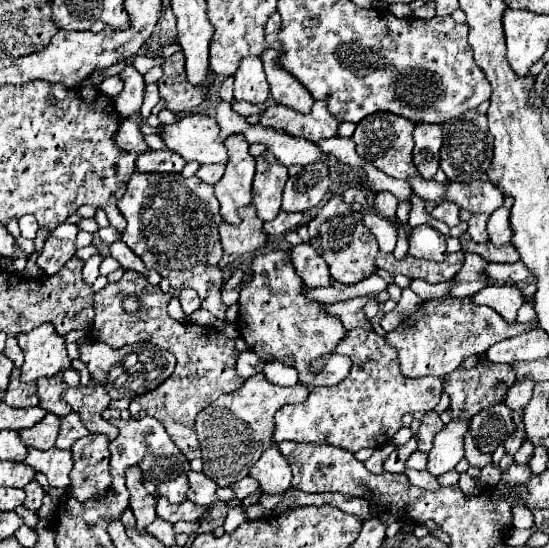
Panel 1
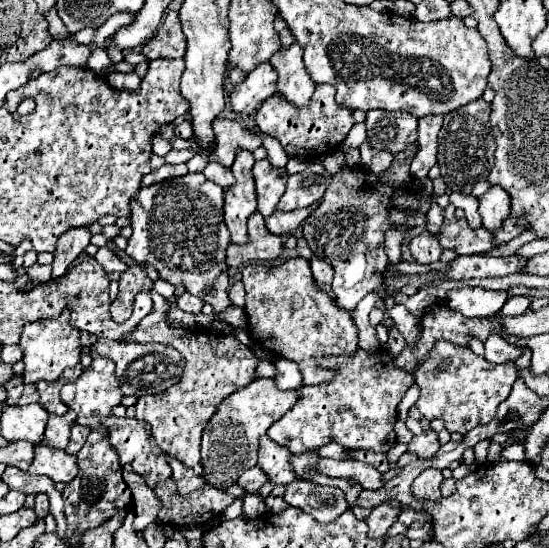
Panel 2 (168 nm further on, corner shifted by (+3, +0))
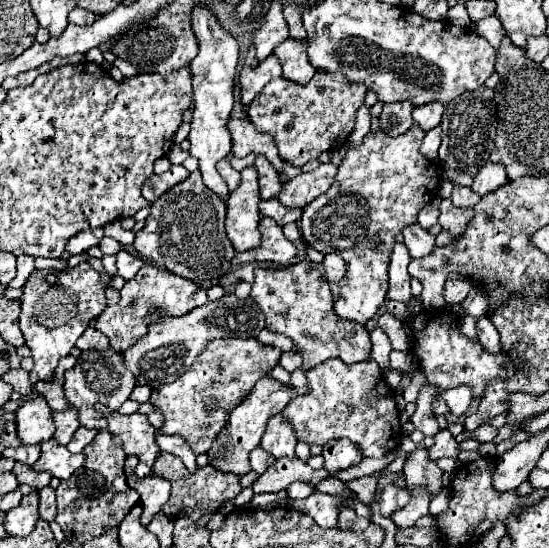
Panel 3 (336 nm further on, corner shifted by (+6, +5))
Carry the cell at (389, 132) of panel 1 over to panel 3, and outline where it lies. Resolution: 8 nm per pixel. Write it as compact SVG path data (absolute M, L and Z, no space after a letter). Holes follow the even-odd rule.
M394 102L394 104L384 104L380 118L380 130L390 134L390 136L400 136L408 132L414 124L412 120L412 108L408 102Z

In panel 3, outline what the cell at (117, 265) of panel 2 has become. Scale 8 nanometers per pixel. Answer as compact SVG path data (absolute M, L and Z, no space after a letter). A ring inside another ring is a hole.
M120 250L114 256L116 256L116 268L118 268L116 274L122 276L124 280L130 280L144 266L144 260L140 260L138 256L128 254L126 250Z

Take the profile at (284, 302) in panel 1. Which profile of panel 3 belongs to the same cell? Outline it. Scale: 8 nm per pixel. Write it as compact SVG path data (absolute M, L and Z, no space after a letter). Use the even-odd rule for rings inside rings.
M310 260L296 262L286 268L256 268L250 298L262 308L266 316L266 328L280 332L294 342L296 352L302 356L302 370L322 364L328 358L340 358L346 364L370 358L370 338L362 324L350 324L342 320L332 304L332 292L322 272L312 266Z

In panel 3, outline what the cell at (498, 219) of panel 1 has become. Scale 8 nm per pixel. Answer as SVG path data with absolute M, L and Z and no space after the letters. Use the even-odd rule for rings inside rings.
M488 162L484 168L480 168L480 172L476 174L474 178L474 184L472 184L472 190L478 194L478 196L486 196L488 192L494 192L498 186L506 184L508 178L506 178L506 172L502 168L502 164L492 164Z

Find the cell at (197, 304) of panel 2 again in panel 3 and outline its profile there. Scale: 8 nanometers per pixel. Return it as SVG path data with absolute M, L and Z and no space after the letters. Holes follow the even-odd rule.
M146 262L132 280L126 280L124 288L120 290L120 302L114 306L106 306L106 310L92 322L92 326L108 336L110 348L114 348L114 352L124 352L128 346L132 346L138 338L142 338L148 332L144 316L154 304L158 304L168 316L182 316L206 302L206 290L196 282L180 278L166 269Z

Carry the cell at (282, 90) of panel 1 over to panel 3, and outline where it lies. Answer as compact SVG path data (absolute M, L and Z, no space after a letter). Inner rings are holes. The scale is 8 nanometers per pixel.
M288 38L276 46L274 54L282 64L286 80L296 84L308 84L310 78L316 74L308 62L306 48L308 48L306 40L294 40L294 38Z

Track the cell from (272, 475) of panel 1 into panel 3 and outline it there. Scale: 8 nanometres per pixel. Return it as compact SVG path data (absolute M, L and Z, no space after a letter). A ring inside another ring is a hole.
M274 416L268 420L268 426L266 426L266 432L262 436L262 442L260 446L270 452L276 460L280 458L296 458L294 454L294 448L296 448L296 434L292 430L290 424L286 424L282 420L282 416Z

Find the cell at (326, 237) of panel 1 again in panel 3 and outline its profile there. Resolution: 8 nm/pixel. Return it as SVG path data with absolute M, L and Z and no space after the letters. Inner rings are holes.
M416 124L402 136L388 136L384 132L366 134L364 142L358 148L348 148L344 160L340 162L332 188L312 200L302 212L300 230L306 244L316 248L318 252L338 252L346 260L346 276L340 280L340 294L334 302L334 312L344 320L366 324L378 312L378 308L386 300L388 260L392 246L396 244L394 238L398 232L402 232L404 226L416 222L418 212L438 192L440 168L420 154L424 134L426 132Z

